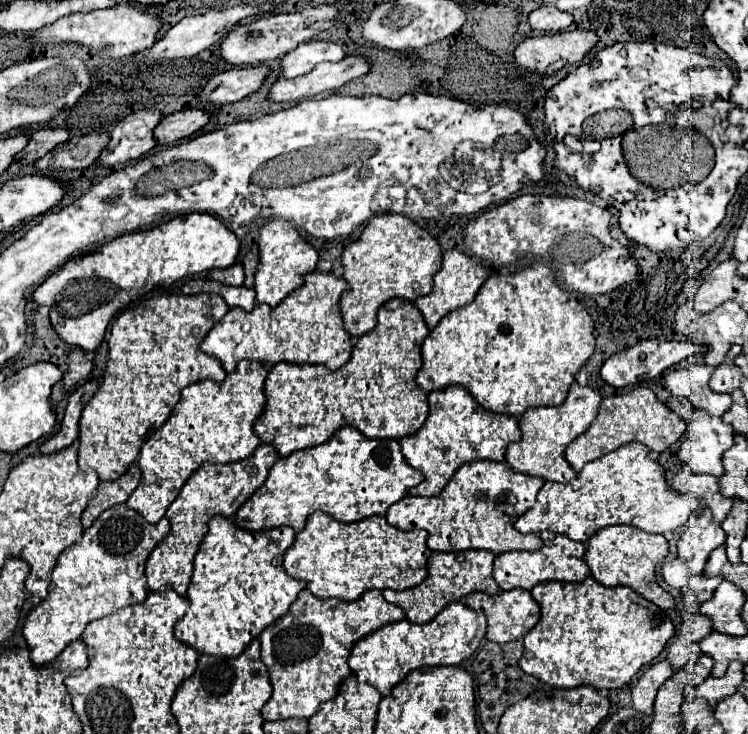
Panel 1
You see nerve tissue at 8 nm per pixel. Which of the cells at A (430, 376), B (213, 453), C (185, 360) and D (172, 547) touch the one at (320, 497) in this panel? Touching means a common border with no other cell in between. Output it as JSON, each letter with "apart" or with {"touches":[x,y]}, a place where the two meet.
{"A":"apart","B":"apart","C":"apart","D":{"touches":[257,489]}}

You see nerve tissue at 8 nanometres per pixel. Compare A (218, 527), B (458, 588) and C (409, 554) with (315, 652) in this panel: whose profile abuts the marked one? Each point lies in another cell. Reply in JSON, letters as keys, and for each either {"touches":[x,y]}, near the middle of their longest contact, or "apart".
{"A":{"touches":[283,615]},"B":{"touches":[393,604]},"C":{"touches":[340,598]}}

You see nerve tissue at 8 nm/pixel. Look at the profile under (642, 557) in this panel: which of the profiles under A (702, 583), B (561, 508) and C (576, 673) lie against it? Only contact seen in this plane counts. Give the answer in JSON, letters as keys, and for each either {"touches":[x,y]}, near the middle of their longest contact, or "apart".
{"A":"apart","B":{"touches":[625,524]},"C":{"touches":[632,589]}}

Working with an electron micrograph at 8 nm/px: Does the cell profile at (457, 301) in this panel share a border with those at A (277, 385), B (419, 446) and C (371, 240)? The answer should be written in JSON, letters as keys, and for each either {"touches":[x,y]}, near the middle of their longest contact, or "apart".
{"A":{"touches":[421,314]},"B":"apart","C":{"touches":[432,279]}}

